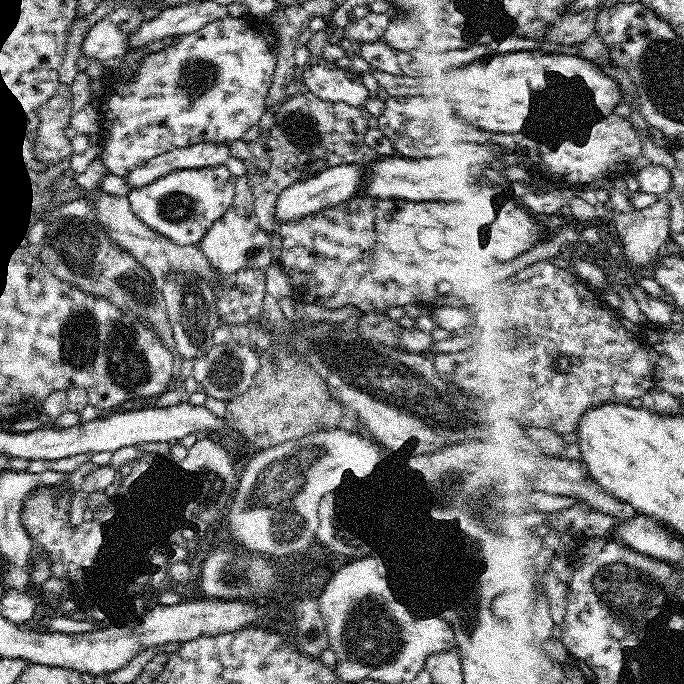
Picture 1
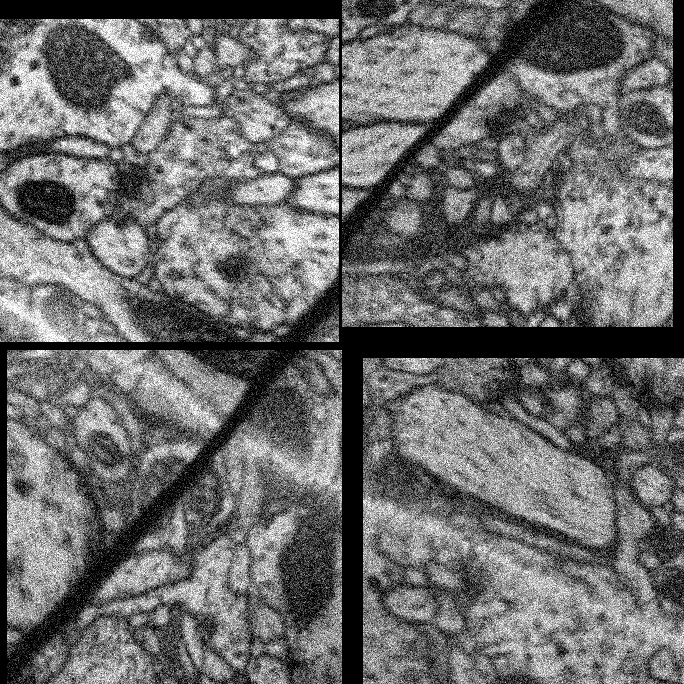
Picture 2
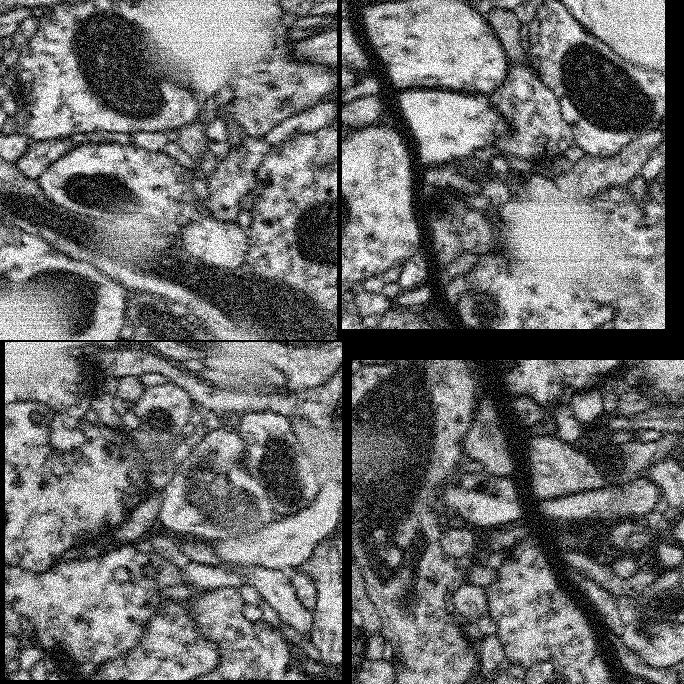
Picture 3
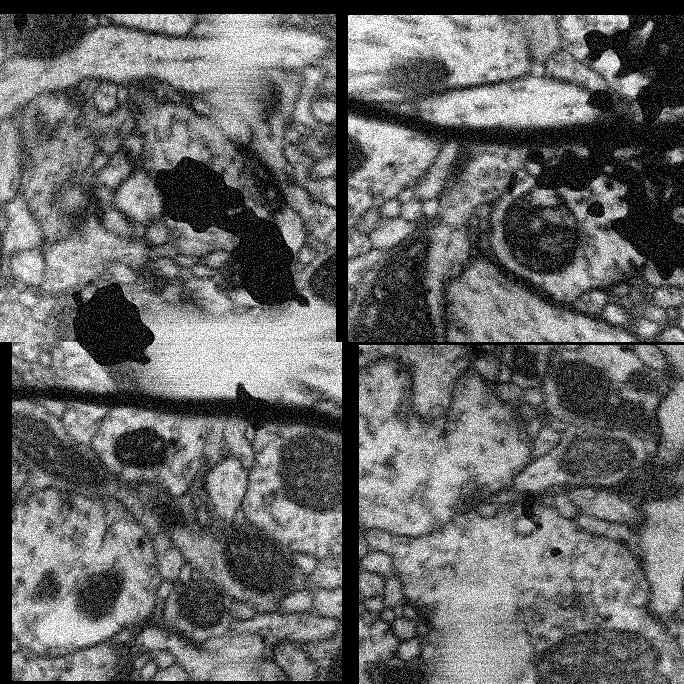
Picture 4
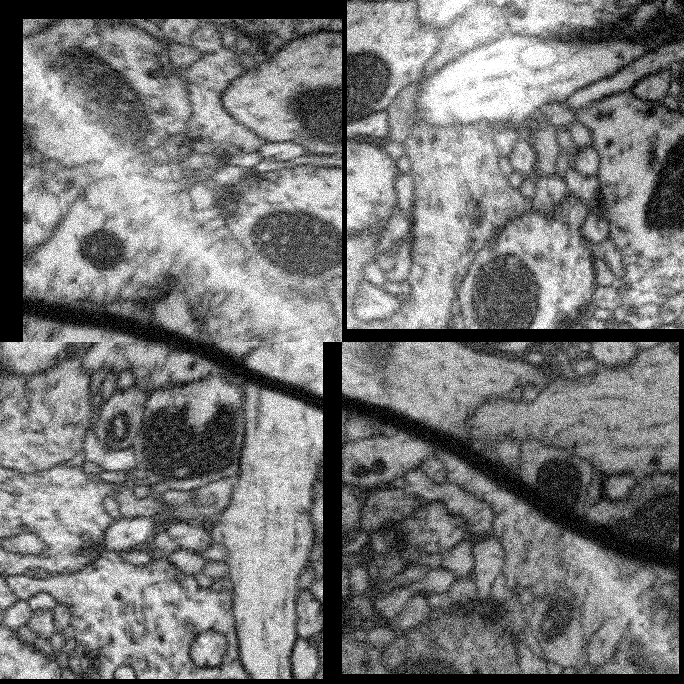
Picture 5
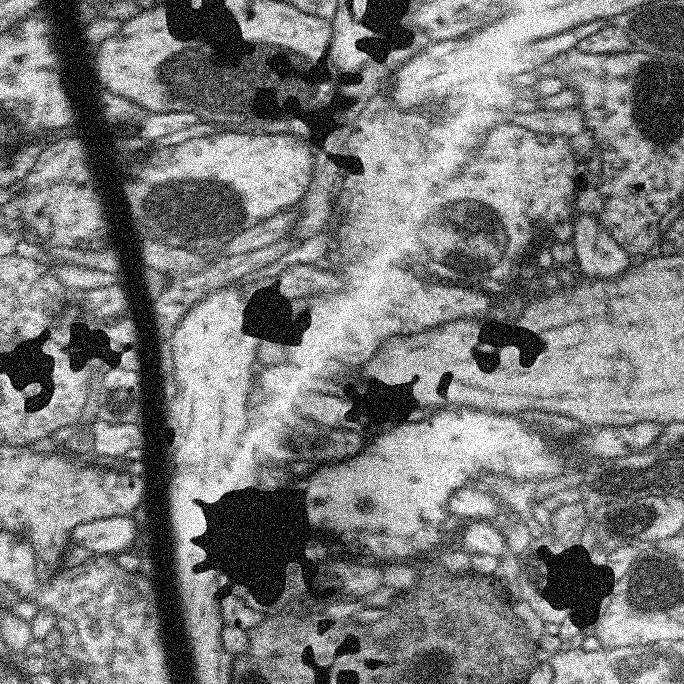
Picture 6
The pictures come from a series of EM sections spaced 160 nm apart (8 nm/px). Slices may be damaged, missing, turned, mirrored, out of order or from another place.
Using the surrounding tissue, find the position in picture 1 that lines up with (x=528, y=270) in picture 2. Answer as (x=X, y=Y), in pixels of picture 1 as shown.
(x=659, y=284)

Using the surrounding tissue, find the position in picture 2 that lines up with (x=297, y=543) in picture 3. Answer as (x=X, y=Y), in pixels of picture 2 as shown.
(x=194, y=546)

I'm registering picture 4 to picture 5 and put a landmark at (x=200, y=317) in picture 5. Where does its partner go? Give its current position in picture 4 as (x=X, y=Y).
(x=210, y=527)

